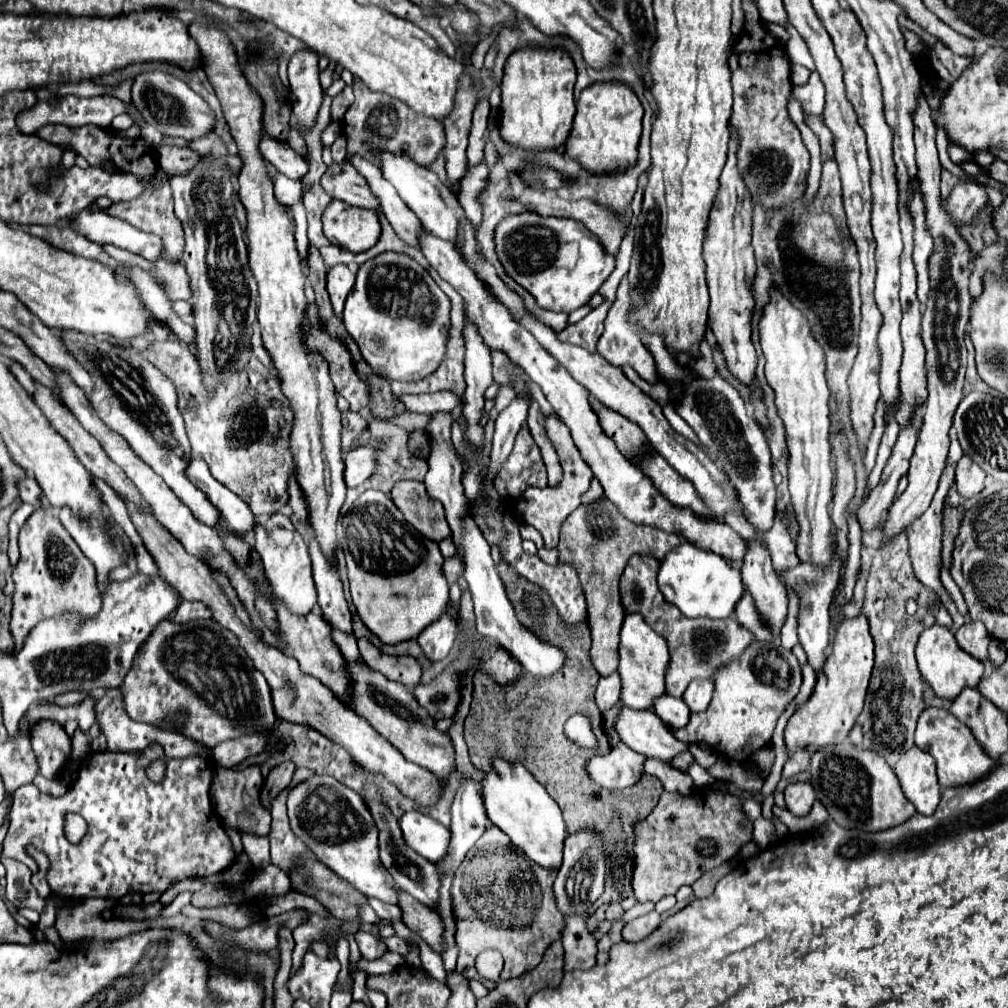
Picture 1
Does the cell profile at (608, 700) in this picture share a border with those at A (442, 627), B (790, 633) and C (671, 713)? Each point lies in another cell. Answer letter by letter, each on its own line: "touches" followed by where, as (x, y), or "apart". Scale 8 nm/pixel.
A: apart
B: apart
C: apart

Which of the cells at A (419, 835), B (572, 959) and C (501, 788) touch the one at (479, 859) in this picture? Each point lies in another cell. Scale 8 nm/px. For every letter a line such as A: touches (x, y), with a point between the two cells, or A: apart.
A: apart
B: touches (563, 929)
C: touches (520, 848)

